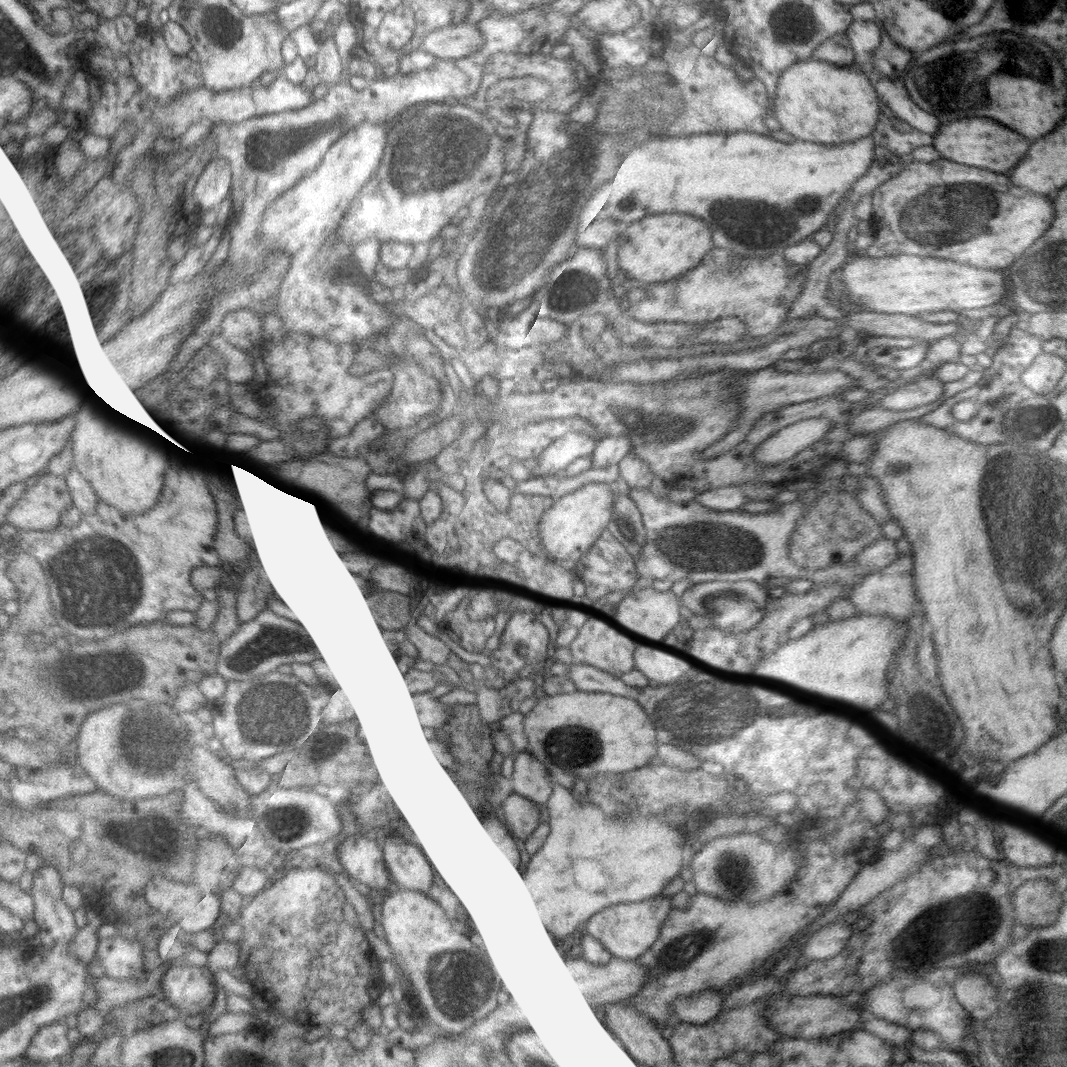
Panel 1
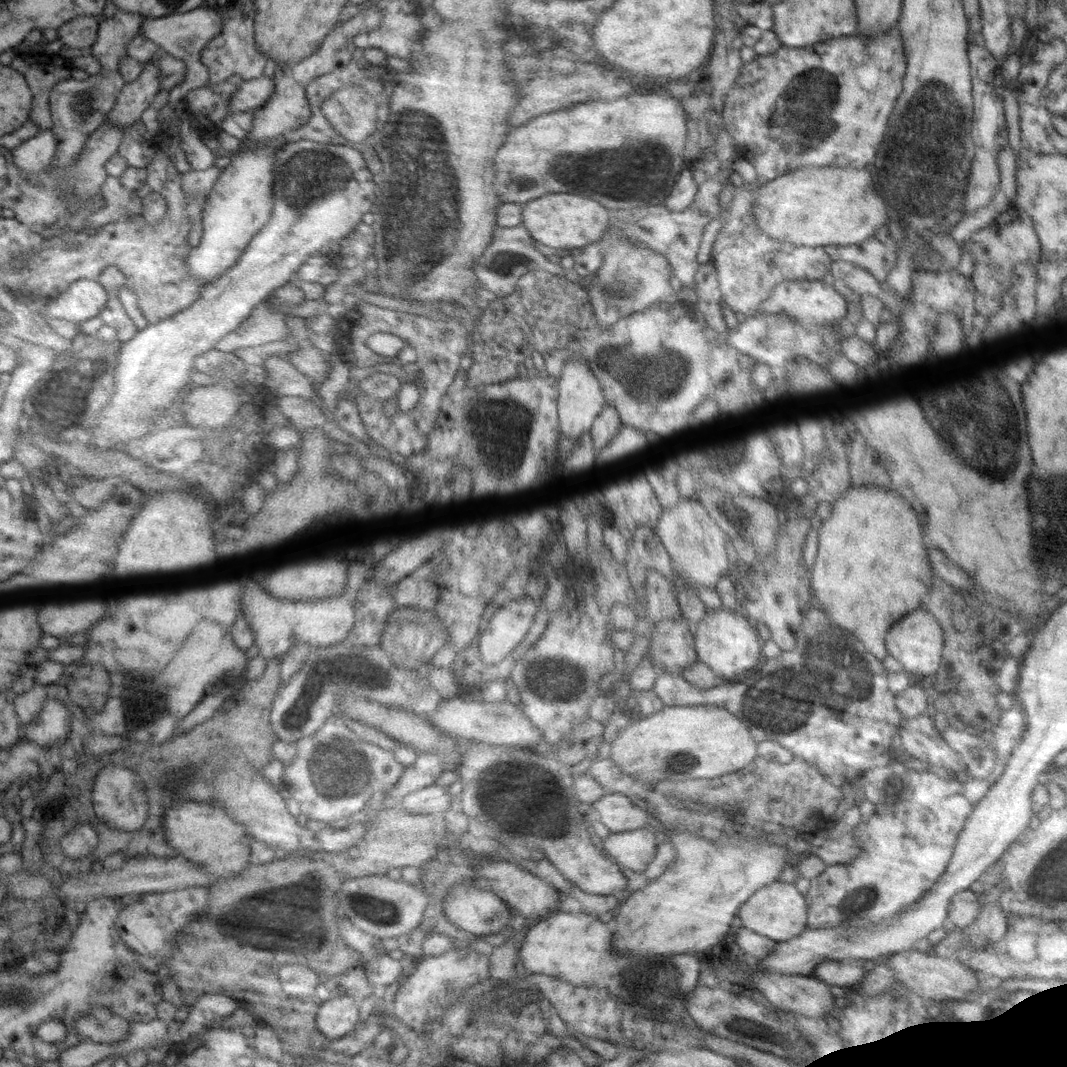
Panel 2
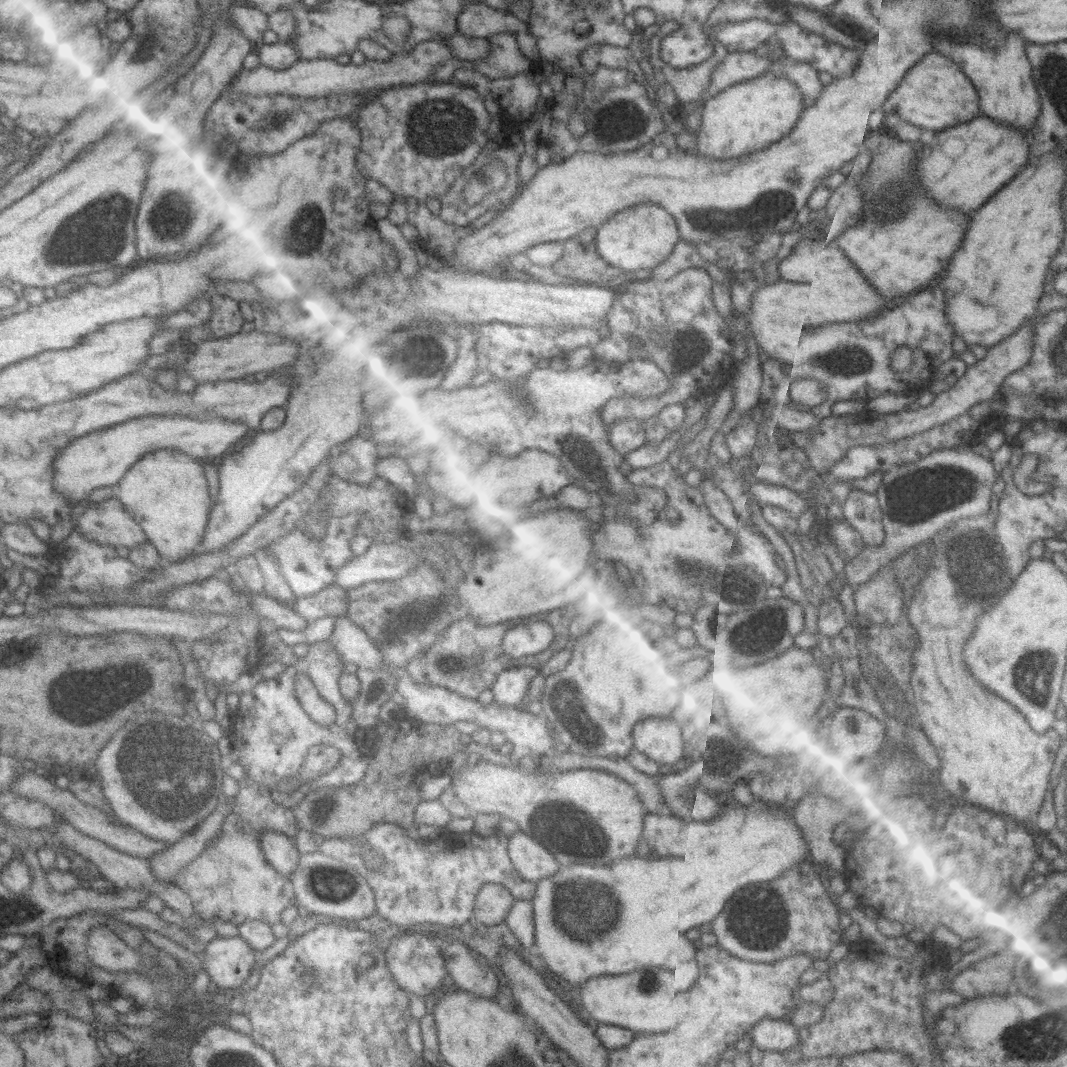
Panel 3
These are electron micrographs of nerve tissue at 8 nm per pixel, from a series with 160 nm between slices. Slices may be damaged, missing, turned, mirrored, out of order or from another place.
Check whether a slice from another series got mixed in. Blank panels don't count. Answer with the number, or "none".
none

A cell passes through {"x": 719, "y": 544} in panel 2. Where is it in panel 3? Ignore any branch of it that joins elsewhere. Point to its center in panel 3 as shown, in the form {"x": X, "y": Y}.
{"x": 621, "y": 672}

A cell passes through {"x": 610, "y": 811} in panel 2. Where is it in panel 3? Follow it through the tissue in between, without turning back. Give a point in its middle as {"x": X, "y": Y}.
{"x": 533, "y": 862}

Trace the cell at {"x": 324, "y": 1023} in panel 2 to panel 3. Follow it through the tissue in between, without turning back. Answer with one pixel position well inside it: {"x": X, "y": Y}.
{"x": 230, "y": 960}

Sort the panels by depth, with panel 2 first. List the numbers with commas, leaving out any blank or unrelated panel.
2, 1, 3

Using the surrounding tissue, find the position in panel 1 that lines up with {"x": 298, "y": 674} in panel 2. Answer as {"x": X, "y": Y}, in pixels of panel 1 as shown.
{"x": 247, "y": 629}

